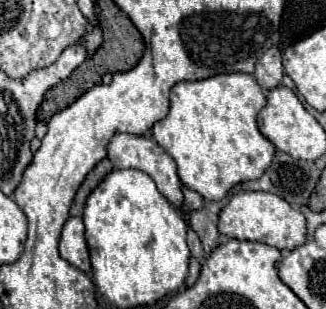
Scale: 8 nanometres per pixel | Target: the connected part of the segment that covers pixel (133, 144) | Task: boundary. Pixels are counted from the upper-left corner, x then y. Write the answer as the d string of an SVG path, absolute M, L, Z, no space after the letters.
M115 134L109 142L109 160L113 162L115 168L135 168L141 170L145 174L149 174L155 184L157 190L175 206L181 208L183 204L183 192L181 192L181 180L177 176L177 164L175 160L161 148L157 146L157 142L153 138L145 138L145 136L133 136L133 134Z

